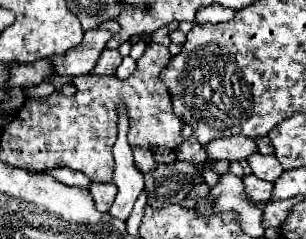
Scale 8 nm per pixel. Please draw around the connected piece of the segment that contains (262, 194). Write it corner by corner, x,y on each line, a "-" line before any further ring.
244,175
244,185
246,185
246,193
248,197
258,203
268,203
272,199
272,183
270,181
262,181
256,175

